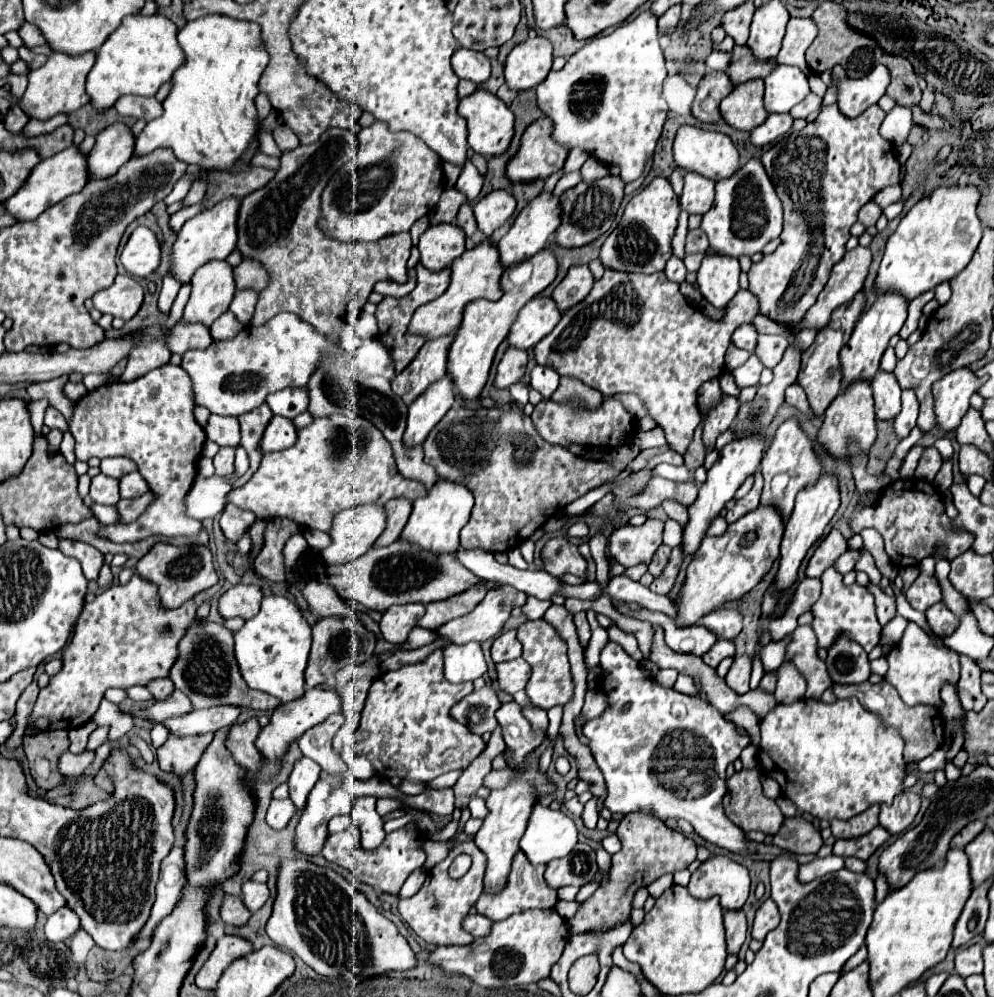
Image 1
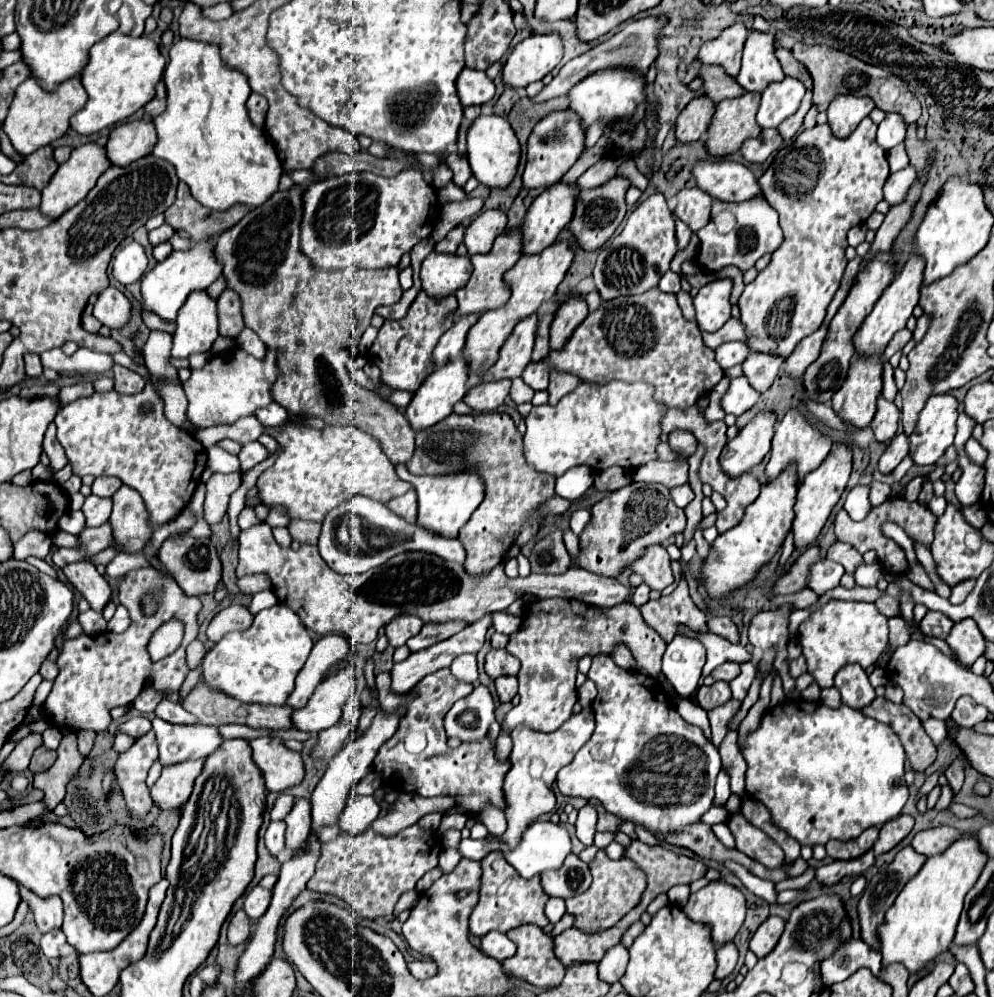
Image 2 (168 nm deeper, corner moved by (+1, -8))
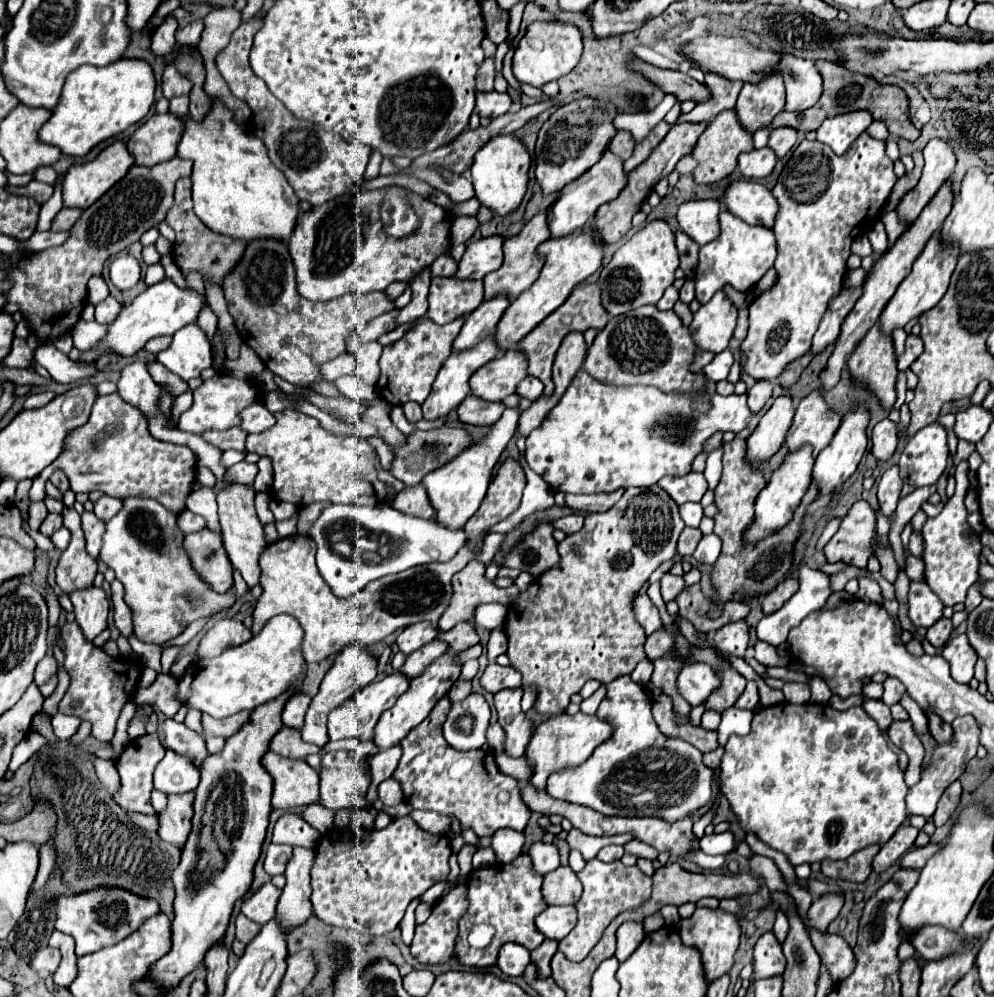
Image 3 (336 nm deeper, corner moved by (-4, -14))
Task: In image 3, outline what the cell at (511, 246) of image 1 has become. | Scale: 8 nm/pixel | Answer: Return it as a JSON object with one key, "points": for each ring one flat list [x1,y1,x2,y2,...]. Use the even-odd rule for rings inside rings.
{"points":[[605,151,605,155,579,179,575,179,573,183,565,185,559,193,559,199,549,207,547,211,547,219,549,219,549,229,551,229,551,237,561,237,561,235,569,235,577,229,581,229,585,223,589,223,595,217,595,211,617,199,619,193,623,191,623,187,627,185,627,175,623,171,623,159,617,157,611,151]]}

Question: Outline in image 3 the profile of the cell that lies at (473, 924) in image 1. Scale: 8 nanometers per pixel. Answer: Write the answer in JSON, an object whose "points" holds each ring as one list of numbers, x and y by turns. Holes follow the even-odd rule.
{"points":[[507,943,499,951,497,965,505,975,521,977,525,967,529,965,529,951,517,943]]}

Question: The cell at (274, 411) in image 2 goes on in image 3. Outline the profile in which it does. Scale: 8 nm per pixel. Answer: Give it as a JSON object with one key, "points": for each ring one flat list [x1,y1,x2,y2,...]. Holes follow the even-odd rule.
{"points":[[253,403,251,407,245,407,239,415,241,415,239,427,243,427,243,431,247,433,261,433,275,423,275,417,267,411,263,403]]}

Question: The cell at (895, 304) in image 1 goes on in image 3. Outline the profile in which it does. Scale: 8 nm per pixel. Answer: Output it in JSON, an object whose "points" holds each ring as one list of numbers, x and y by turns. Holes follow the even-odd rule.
{"points":[[933,235,925,249,921,251,921,255,915,259,911,273,903,279,903,283,899,285,897,293,891,297,891,301,887,303,887,307,883,309,879,321,881,321,881,329,885,335,891,335,895,327,903,327,907,321,919,317,921,313,929,311,931,307,935,307,941,297,945,295,947,287,949,287,949,277,955,269,959,257,959,247,939,247,939,235]]}

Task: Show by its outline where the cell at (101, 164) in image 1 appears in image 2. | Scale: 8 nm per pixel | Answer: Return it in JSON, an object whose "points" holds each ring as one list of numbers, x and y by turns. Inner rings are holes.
{"points":[[130,121,112,129,106,143,106,155,112,165,124,167,146,157,154,141,156,133,152,121]]}

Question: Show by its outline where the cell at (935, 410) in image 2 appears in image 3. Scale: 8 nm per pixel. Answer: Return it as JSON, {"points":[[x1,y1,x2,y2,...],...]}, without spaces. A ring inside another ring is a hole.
{"points":[[931,423,907,441,897,463,899,475,903,483,913,485,915,489,935,485,947,467,947,459,949,449,945,427]]}

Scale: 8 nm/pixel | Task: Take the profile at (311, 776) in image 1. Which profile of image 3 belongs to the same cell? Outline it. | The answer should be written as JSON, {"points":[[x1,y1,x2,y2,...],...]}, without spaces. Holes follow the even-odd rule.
{"points":[[293,847,293,859,287,865,285,877,287,885,283,887,283,893,277,903,275,911,275,921,279,923,283,933,293,931,295,927,301,927,307,923,307,919,313,915,311,911,311,879,309,871,313,865,313,849,303,849,303,847]]}

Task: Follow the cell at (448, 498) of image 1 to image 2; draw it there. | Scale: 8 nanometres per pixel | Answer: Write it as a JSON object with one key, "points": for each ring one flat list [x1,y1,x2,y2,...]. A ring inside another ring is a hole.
{"points":[[404,465,396,467,396,473,400,479,406,479,414,485,416,495,418,495,418,519,416,523,422,525,424,529,446,537,446,539,456,539,460,527,466,525,470,519,472,511,478,507,478,503,484,497,484,483,482,479,474,473,458,473,458,475,438,475,438,477,428,477,428,475,410,475,410,471]]}

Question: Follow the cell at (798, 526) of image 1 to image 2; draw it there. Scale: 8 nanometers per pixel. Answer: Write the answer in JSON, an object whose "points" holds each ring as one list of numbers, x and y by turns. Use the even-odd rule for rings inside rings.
{"points":[[838,445,818,469,814,469,812,473,808,473,804,477,802,485,798,487,798,501,794,505,794,511,796,511,796,519,794,519,794,527,792,527,794,549,806,549,820,535,824,523,828,521,828,517,832,513,832,507,838,503,840,495,846,489,846,483,850,477,850,467,852,467,850,451,844,445]]}

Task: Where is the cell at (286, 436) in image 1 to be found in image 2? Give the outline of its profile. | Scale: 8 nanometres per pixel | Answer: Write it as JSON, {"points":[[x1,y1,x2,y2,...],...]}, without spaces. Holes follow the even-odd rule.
{"points":[[260,441,246,443,246,445,242,447,242,451,238,453,238,459,240,459,240,465,242,465,240,471,248,471,248,469,252,469,256,463,264,461,266,457,268,457,268,449,266,449]]}

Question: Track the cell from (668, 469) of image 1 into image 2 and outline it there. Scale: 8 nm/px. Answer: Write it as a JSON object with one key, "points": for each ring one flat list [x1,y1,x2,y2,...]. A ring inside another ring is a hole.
{"points":[[686,483,686,485,680,485,678,489,670,489,670,495,672,495,674,503,676,503,678,507,682,507,682,509,694,499,694,491,690,489,688,483]]}

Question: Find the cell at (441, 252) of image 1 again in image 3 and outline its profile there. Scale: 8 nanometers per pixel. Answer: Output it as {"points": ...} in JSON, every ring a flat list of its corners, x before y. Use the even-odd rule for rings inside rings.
{"points":[[435,277,429,287,429,311,427,317,445,325,457,317,465,317,475,311,483,297,483,281,459,281,455,277]]}

